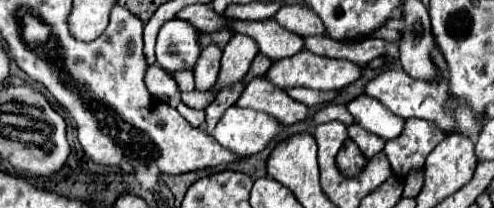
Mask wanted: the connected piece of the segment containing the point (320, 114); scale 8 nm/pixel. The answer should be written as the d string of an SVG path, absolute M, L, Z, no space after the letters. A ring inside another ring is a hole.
M329 103L329 105L321 107L321 109L313 115L313 123L315 123L315 125L325 123L325 121L333 121L333 119L343 121L345 125L351 125L351 123L353 123L353 117L347 115L347 109L345 109L343 105L337 105L337 103Z

